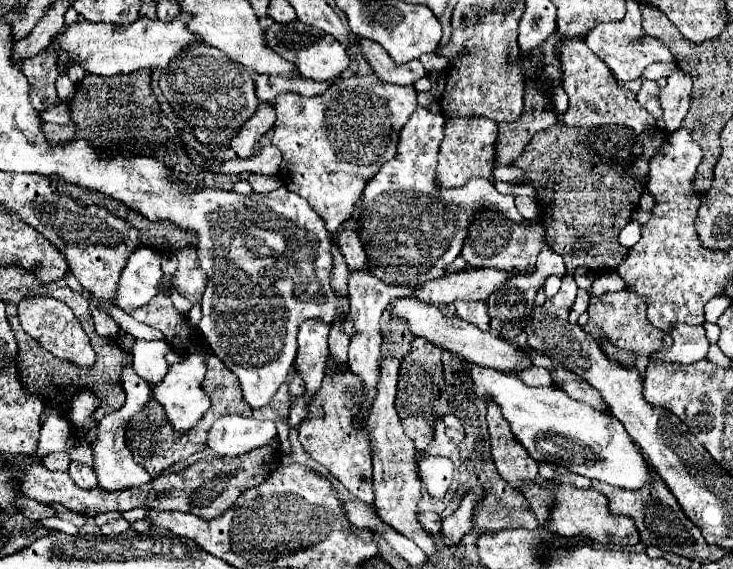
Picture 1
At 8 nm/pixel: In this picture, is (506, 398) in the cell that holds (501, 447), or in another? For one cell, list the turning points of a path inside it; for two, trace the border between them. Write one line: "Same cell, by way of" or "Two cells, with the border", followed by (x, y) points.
Two cells, with the border (487, 402), (492, 400), (500, 405), (502, 415), (505, 417), (505, 420), (509, 421), (514, 437), (539, 462)

